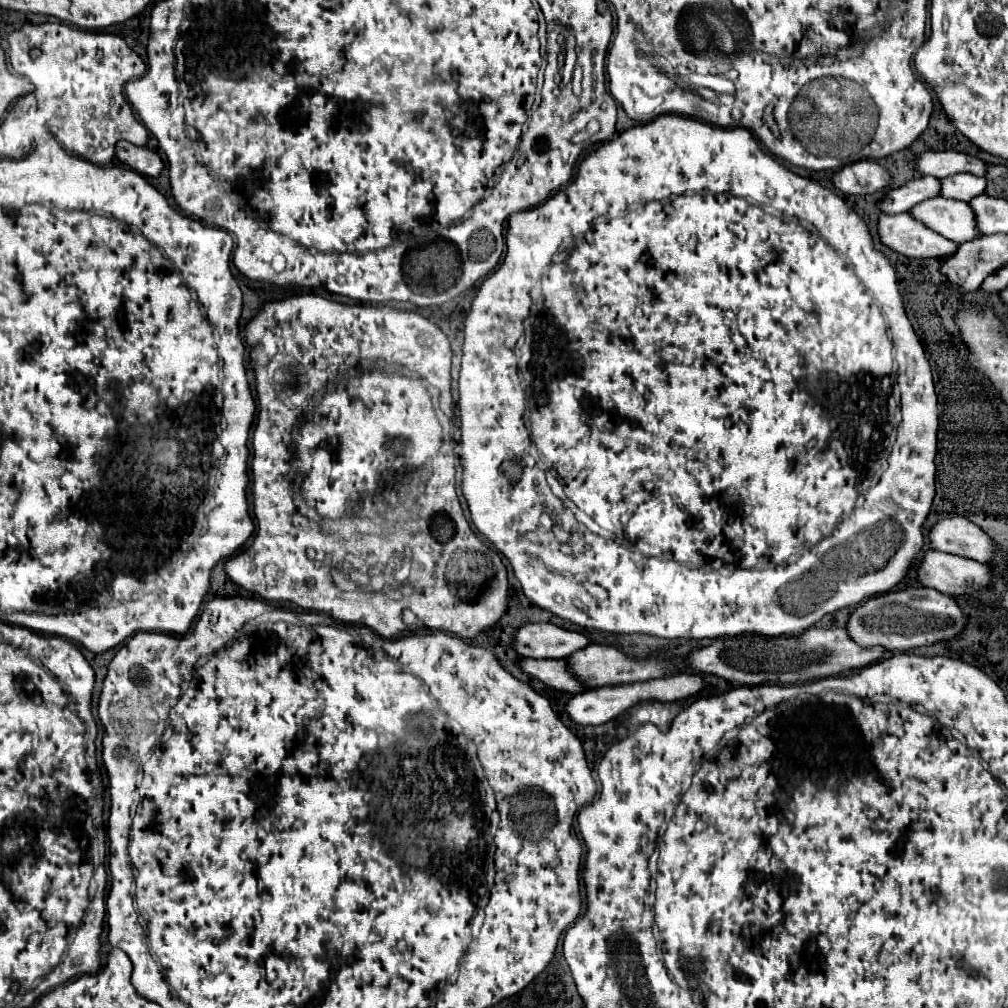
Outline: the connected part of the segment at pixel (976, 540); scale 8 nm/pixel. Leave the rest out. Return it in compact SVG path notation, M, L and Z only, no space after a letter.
M962 516L938 520L930 528L928 540L930 548L946 554L956 554L978 562L988 562L994 558L994 542L978 526Z

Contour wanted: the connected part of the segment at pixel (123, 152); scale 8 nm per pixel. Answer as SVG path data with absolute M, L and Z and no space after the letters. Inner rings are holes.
M118 142L116 158L118 158L120 162L124 162L128 168L136 170L138 174L150 176L150 178L160 176L162 168L164 168L160 156L158 156L154 150L150 150L150 148L140 148L140 146L134 146L134 144L130 144L130 142Z

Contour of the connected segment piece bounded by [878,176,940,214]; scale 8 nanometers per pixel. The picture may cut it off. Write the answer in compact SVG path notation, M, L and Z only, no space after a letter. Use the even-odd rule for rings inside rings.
M932 176L916 178L916 180L910 180L910 182L894 188L894 190L890 190L878 202L878 210L884 214L908 212L918 202L938 196L938 192L940 192L940 180L938 178L932 178Z

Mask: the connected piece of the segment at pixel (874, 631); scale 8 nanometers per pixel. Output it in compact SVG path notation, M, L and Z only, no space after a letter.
M916 586L904 590L890 590L878 598L870 598L866 604L858 606L846 624L846 632L858 646L872 648L882 646L884 650L910 650L918 646L928 646L964 630L964 616L958 604L938 590Z

